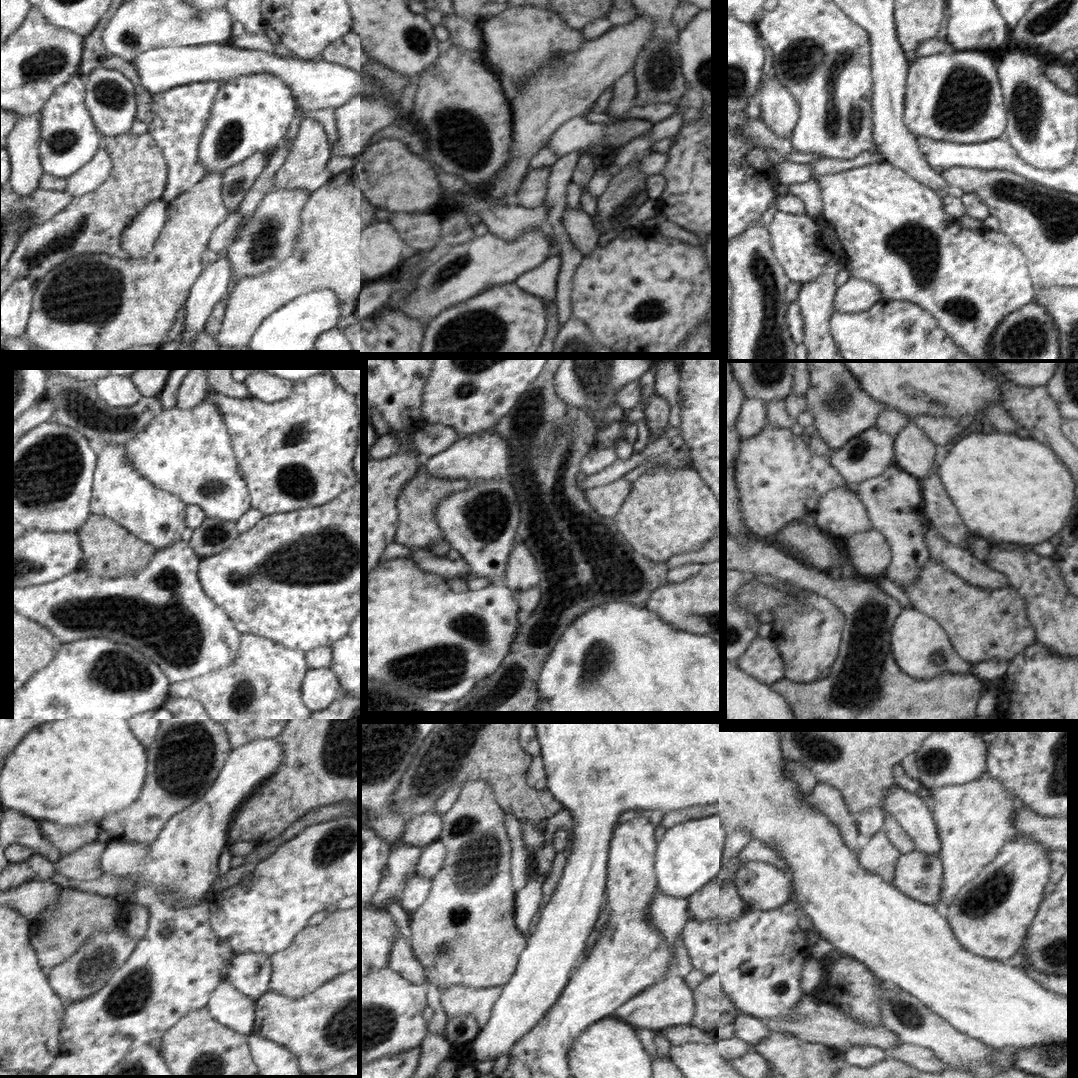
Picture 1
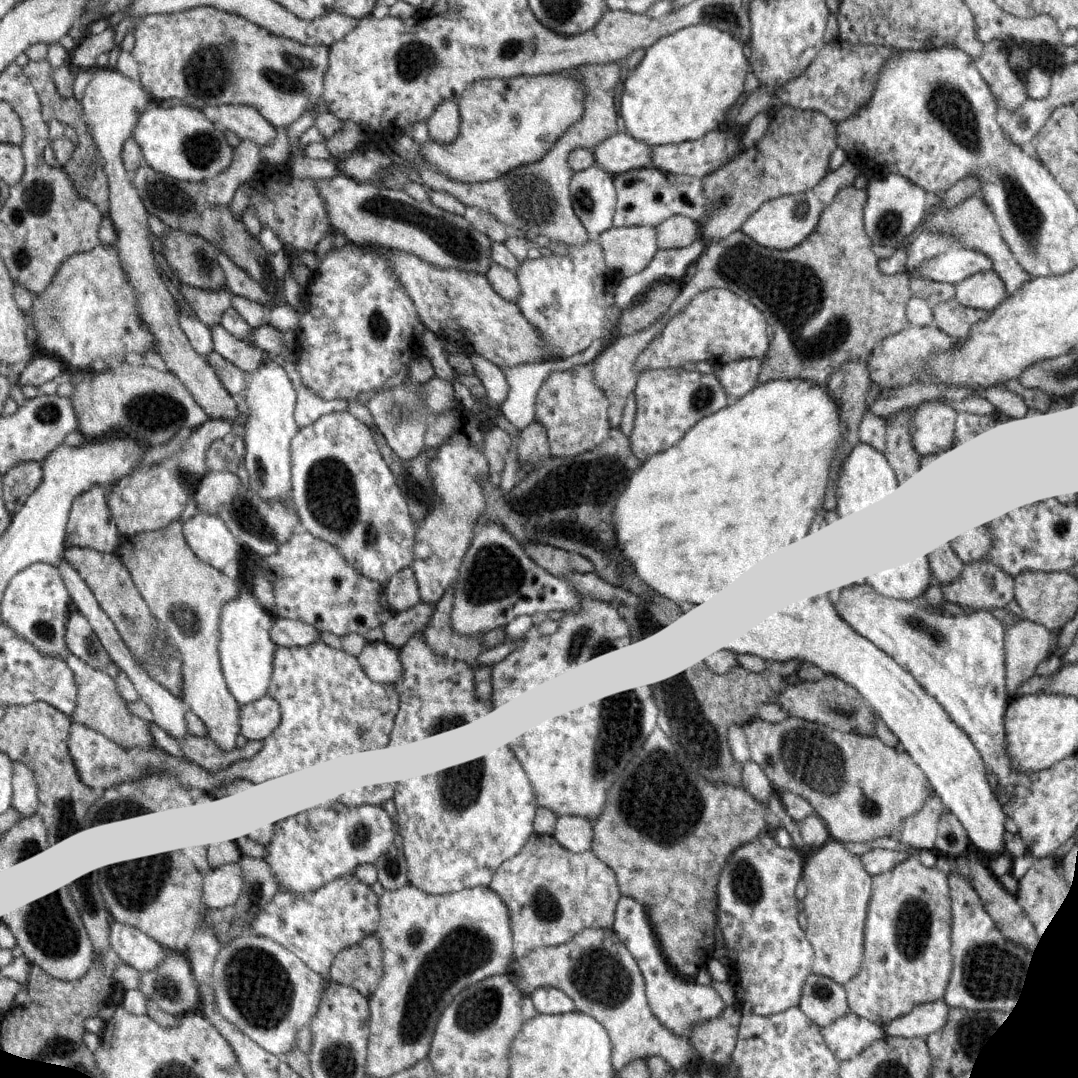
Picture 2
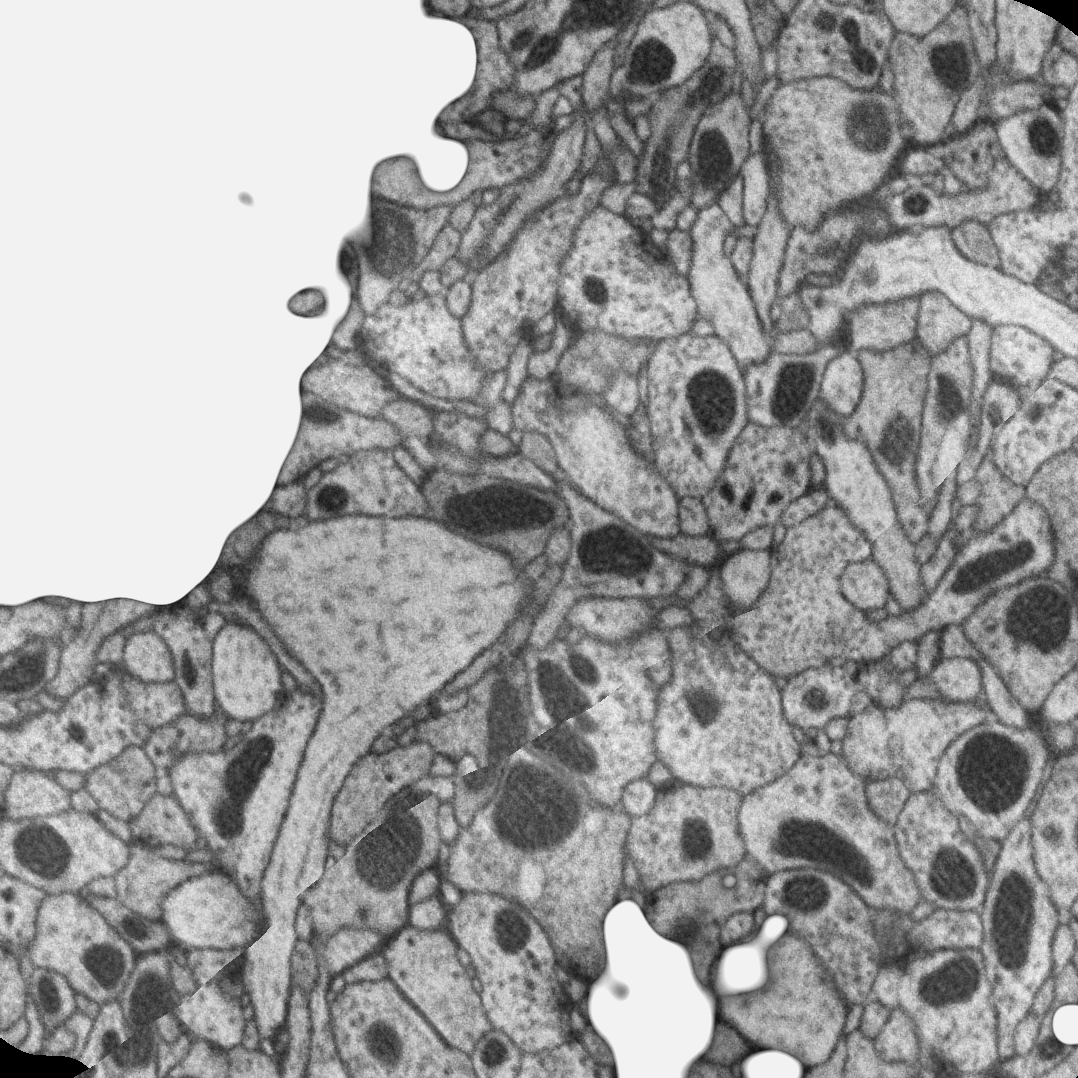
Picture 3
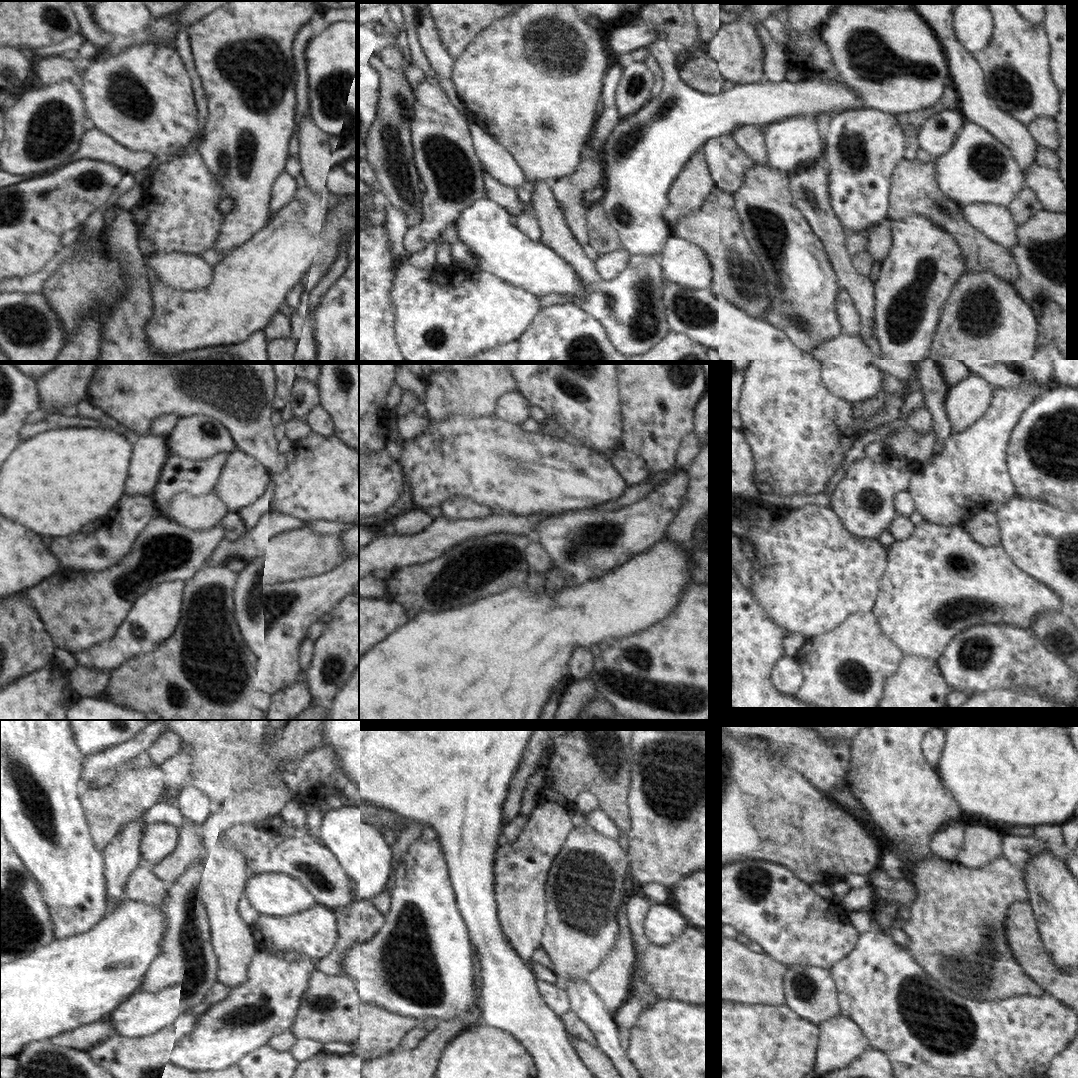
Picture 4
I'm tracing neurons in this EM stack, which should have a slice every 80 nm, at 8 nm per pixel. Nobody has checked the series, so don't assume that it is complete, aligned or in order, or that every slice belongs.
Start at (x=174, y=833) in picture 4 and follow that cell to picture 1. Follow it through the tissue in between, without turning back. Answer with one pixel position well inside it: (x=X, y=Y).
(x=919, y=876)

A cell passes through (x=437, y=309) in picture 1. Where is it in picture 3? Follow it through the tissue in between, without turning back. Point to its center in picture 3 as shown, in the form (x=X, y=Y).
(x=722, y=300)

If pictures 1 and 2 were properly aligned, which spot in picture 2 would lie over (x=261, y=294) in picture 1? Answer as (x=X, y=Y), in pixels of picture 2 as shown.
(x=202, y=678)

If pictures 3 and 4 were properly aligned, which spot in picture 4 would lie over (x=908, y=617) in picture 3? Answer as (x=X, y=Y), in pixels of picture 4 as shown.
(x=897, y=374)

